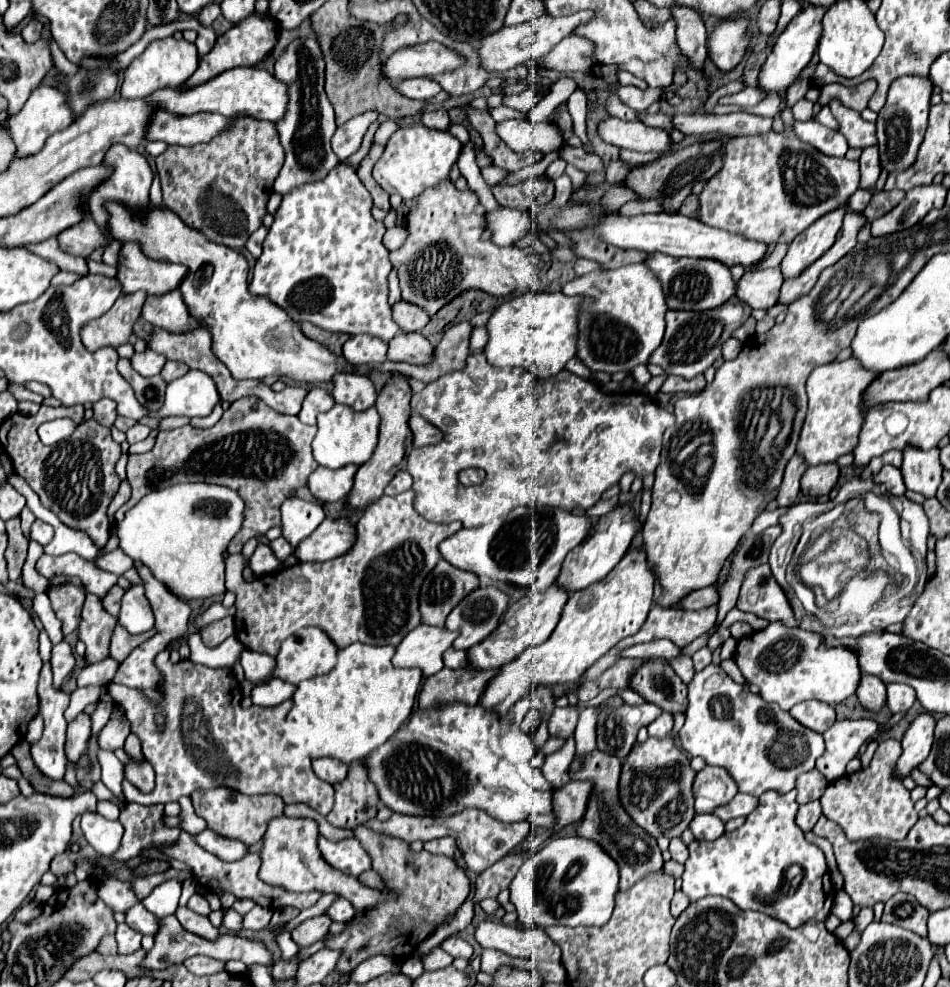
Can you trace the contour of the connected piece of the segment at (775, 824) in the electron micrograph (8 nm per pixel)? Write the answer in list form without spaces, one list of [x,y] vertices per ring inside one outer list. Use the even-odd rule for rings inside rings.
[[[768,790],[766,794],[760,796],[758,808],[752,814],[748,814],[746,822],[738,830],[726,832],[714,842],[694,840],[688,846],[690,856],[686,860],[686,870],[682,874],[682,892],[692,902],[710,894],[724,896],[730,898],[740,910],[764,912],[772,918],[786,922],[792,928],[798,928],[808,920],[824,922],[826,916],[830,914],[836,890],[832,886],[824,852],[818,846],[806,842],[804,832],[796,824],[796,812],[798,812],[796,790],[790,790],[786,794],[774,794]]]

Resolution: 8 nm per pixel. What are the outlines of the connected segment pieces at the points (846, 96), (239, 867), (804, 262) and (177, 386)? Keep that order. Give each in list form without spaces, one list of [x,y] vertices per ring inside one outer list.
[[[866,80],[858,86],[844,86],[844,84],[830,84],[822,88],[822,96],[820,96],[820,104],[828,104],[832,98],[840,98],[842,104],[846,104],[848,108],[862,112],[868,108],[868,102],[874,94],[876,82],[874,80]]]
[[[180,832],[180,838],[170,844],[170,846],[162,846],[160,848],[162,854],[166,854],[168,858],[174,858],[174,860],[180,860],[184,862],[192,874],[196,876],[196,880],[200,882],[200,886],[204,888],[216,888],[218,884],[218,890],[224,890],[224,892],[232,892],[236,898],[248,898],[248,900],[254,900],[256,904],[260,906],[266,906],[270,910],[276,910],[276,908],[282,908],[282,906],[294,906],[298,910],[304,910],[312,904],[316,904],[316,900],[322,896],[322,892],[310,892],[310,894],[294,894],[290,890],[282,890],[280,886],[270,886],[262,880],[258,880],[258,870],[260,870],[260,852],[254,852],[254,854],[248,854],[244,856],[242,860],[236,860],[236,862],[222,862],[220,858],[214,858],[214,854],[210,854],[208,850],[202,850],[196,842],[194,842],[194,836],[188,834],[188,832]]]
[[[840,208],[818,218],[818,222],[814,222],[802,234],[798,234],[798,238],[794,238],[794,242],[788,248],[788,254],[780,264],[784,278],[796,278],[798,274],[802,274],[806,266],[816,262],[816,258],[820,258],[834,244],[844,210],[846,208]]]
[[[190,370],[166,388],[166,400],[158,416],[208,416],[220,402],[214,380],[202,370]]]

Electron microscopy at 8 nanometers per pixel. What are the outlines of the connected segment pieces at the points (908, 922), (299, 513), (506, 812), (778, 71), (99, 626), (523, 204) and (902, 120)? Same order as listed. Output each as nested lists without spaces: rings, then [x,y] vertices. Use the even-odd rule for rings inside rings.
[[[902,892],[902,894],[894,894],[886,902],[882,922],[890,922],[900,928],[908,928],[908,930],[920,934],[922,938],[926,938],[928,936],[928,930],[926,930],[928,916],[930,916],[930,912],[920,902],[916,902],[914,896]]]
[[[290,498],[282,504],[282,536],[292,542],[292,546],[296,548],[296,544],[310,536],[314,532],[314,528],[318,528],[318,524],[322,524],[324,510],[318,504],[300,500],[300,498]]]
[[[448,704],[444,708],[432,710],[416,710],[410,716],[410,722],[402,726],[386,744],[374,750],[370,756],[364,758],[370,780],[378,786],[380,792],[380,806],[388,806],[400,814],[430,814],[430,816],[448,816],[456,814],[464,808],[476,806],[486,810],[490,816],[502,822],[520,822],[528,816],[552,814],[554,812],[554,790],[532,790],[532,788],[518,788],[518,778],[508,776],[504,770],[506,764],[490,750],[490,738],[502,730],[500,718],[494,712],[484,710],[482,706],[466,706],[466,704]]]
[[[810,6],[810,8],[804,8],[788,26],[786,30],[780,34],[780,38],[776,40],[770,56],[766,58],[766,62],[762,64],[760,68],[760,74],[758,74],[758,88],[766,94],[766,96],[780,96],[782,92],[788,90],[790,84],[796,82],[796,78],[800,76],[800,72],[806,68],[806,64],[810,62],[814,50],[816,50],[816,44],[818,44],[818,36],[820,36],[820,30],[822,30],[822,16],[824,16],[826,8],[822,6]]]
[[[86,594],[78,636],[86,644],[86,662],[88,664],[100,662],[110,656],[110,638],[114,634],[116,622],[118,620],[102,608],[98,596]]]
[[[528,178],[516,186],[494,186],[492,190],[498,204],[512,208],[534,208],[554,198],[554,184],[540,178]]]
[[[904,76],[892,82],[886,106],[878,114],[876,128],[878,128],[878,150],[880,162],[884,170],[908,170],[918,156],[918,148],[924,140],[924,132],[928,126],[928,108],[930,108],[932,84],[928,78]]]

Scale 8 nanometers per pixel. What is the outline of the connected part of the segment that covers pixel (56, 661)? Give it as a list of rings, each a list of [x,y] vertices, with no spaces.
[[[60,642],[52,648],[52,674],[54,674],[54,688],[60,688],[64,678],[72,672],[74,668],[74,654],[72,654],[72,646],[68,642]]]

